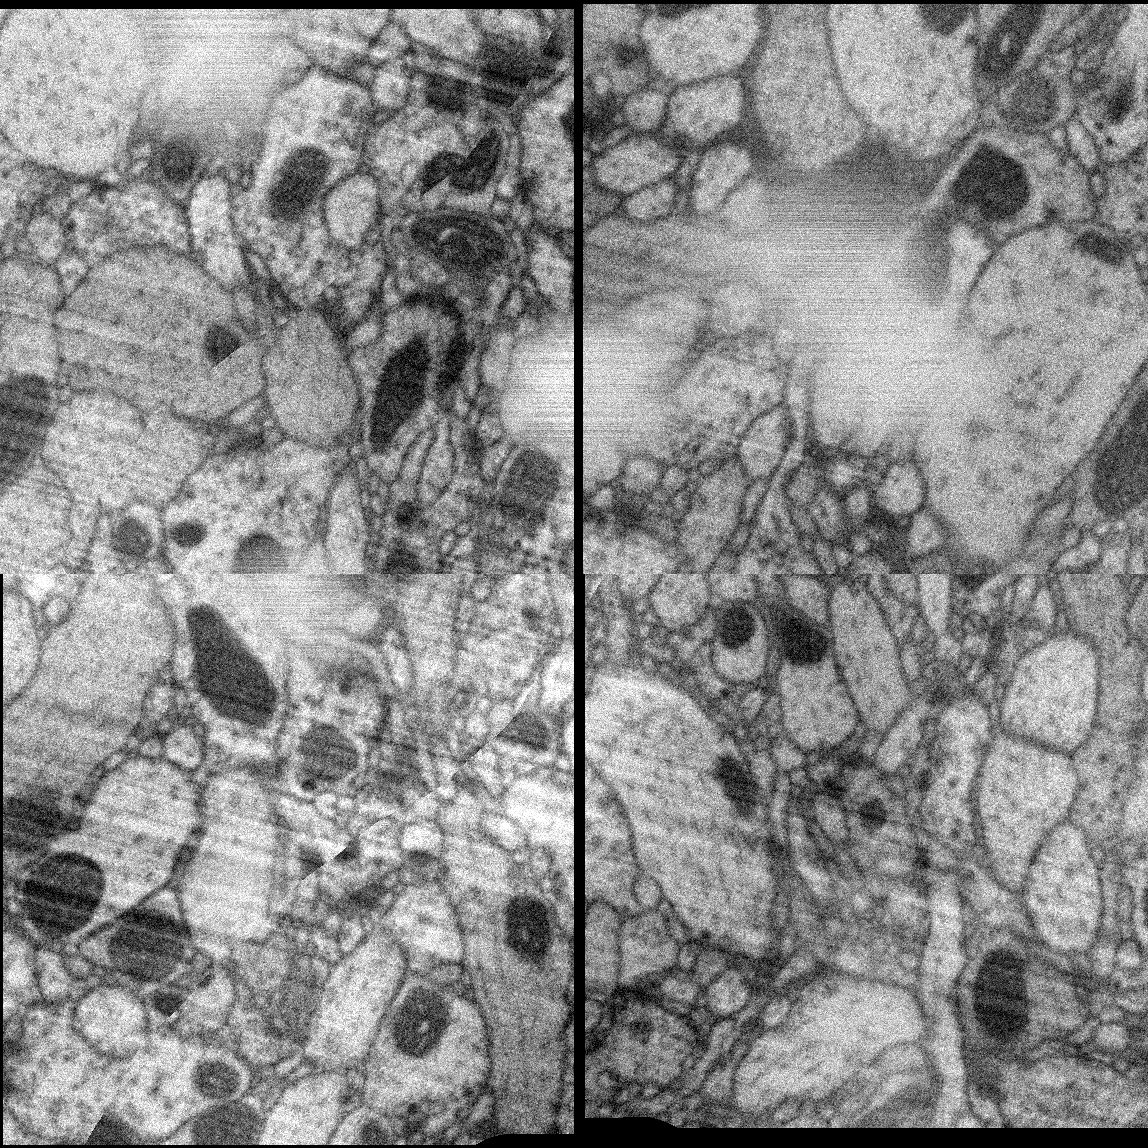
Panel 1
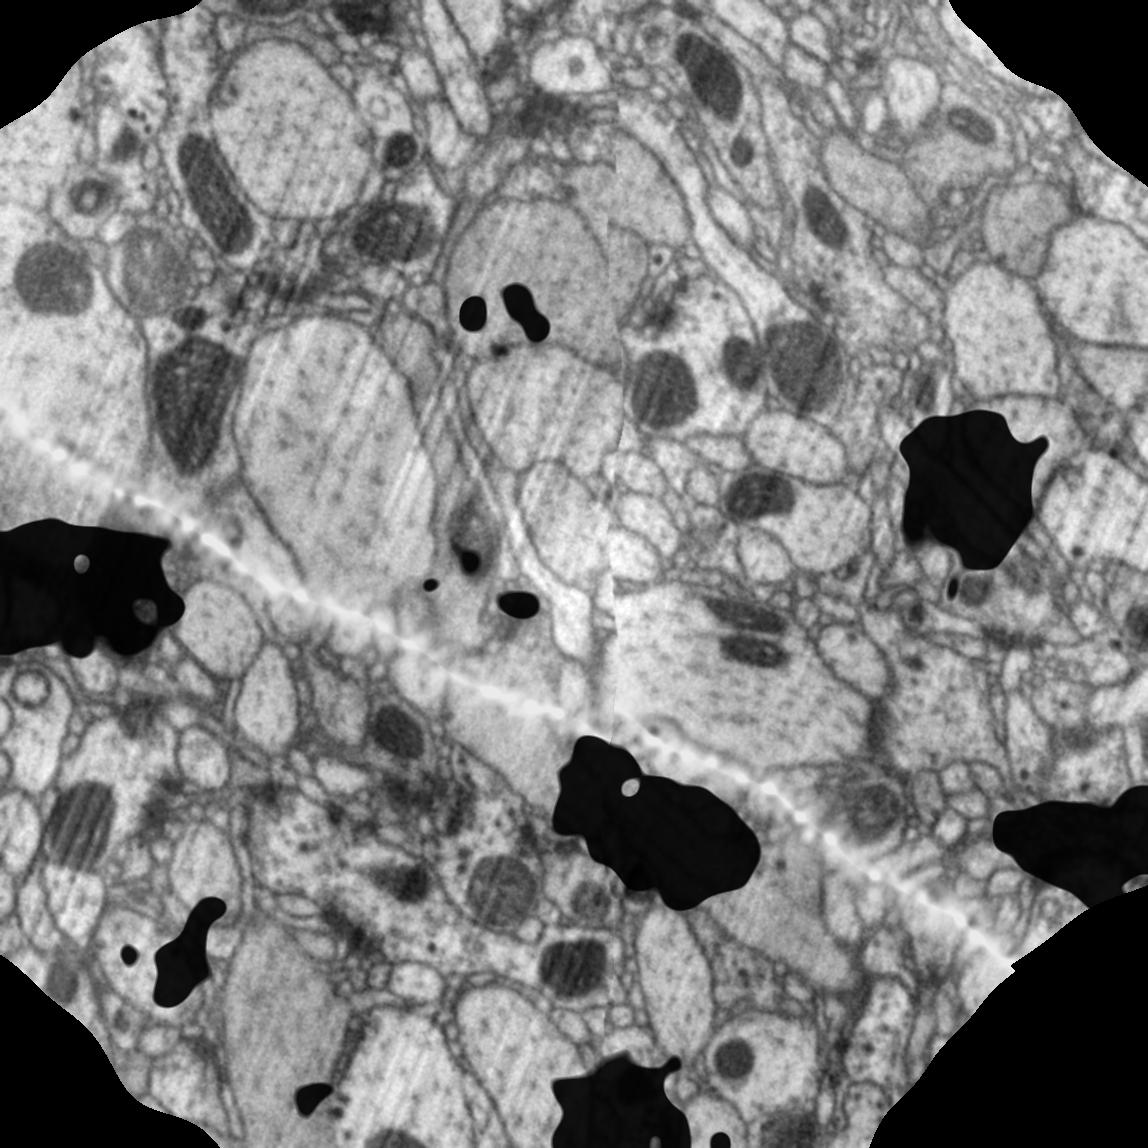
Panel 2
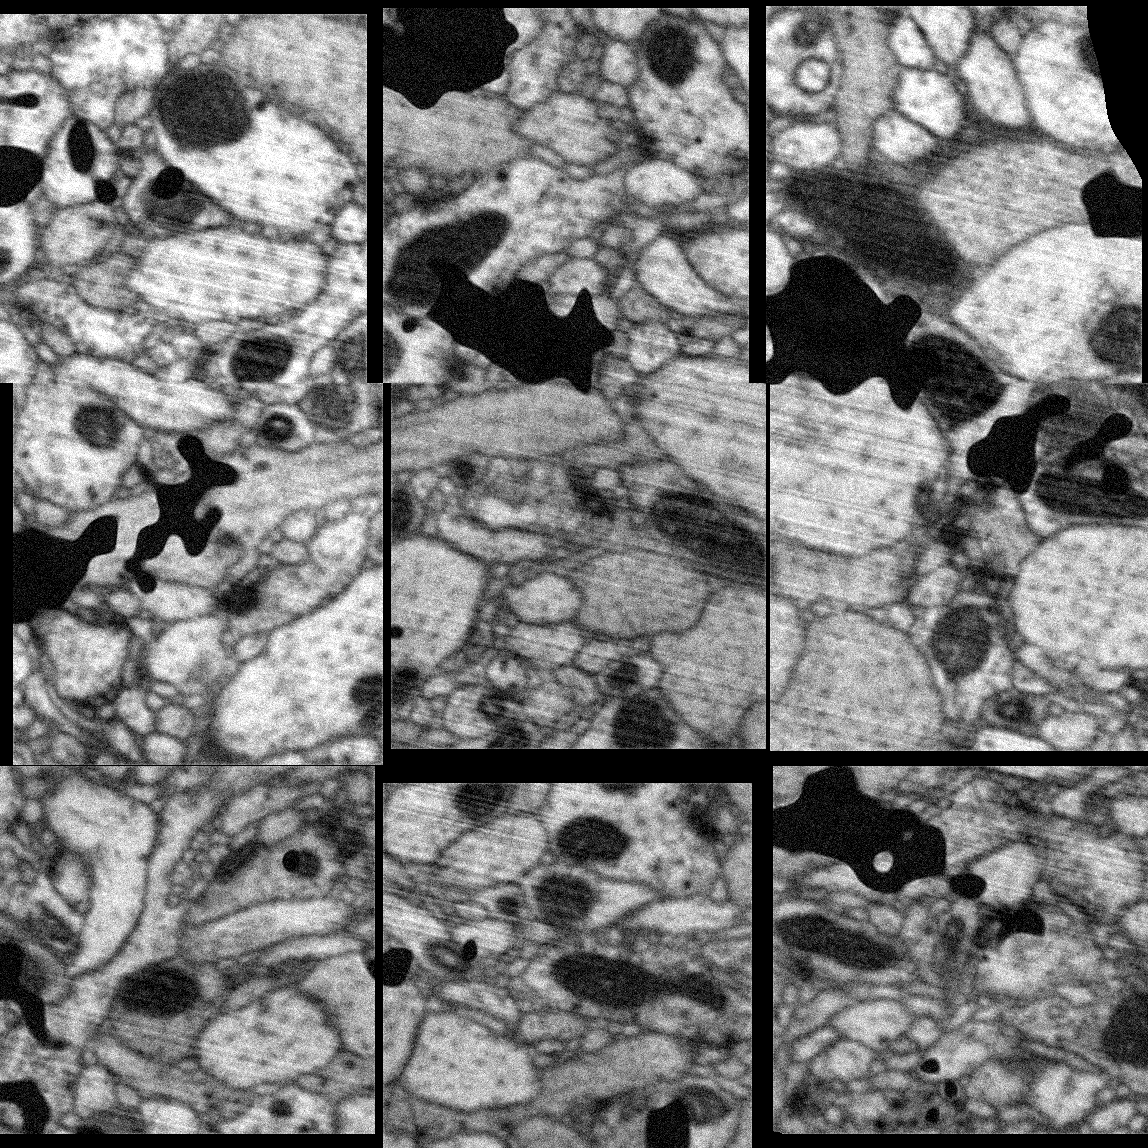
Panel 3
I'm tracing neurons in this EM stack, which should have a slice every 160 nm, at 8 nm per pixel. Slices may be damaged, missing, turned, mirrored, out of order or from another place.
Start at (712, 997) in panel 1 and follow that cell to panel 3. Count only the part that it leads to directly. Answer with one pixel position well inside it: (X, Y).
(160, 750)

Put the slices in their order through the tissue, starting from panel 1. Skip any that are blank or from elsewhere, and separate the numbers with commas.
1, 3, 2

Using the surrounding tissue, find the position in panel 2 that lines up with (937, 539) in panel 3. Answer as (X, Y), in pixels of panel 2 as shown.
(342, 305)

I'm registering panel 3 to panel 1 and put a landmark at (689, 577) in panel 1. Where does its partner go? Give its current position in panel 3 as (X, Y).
(550, 651)

